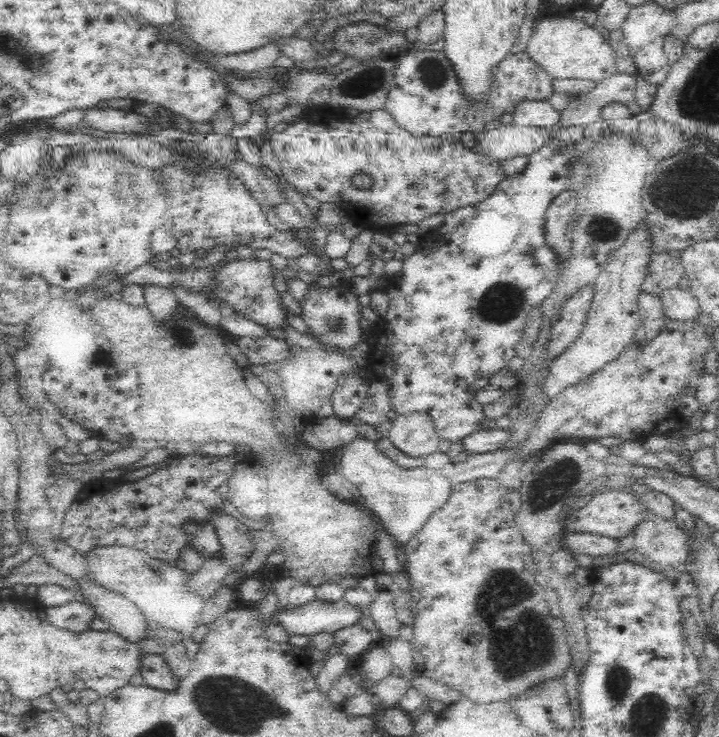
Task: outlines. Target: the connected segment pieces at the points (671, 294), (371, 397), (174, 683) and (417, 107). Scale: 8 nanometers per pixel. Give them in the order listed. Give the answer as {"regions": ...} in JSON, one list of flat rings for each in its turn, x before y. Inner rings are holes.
{"regions":[[[676,286,660,291,658,297,661,300,666,321,703,317,698,299,690,288]],[[371,378,367,398,355,414,355,420,367,425,384,428,391,416,388,385,382,380]],[[145,650,140,658,138,681,162,691,176,691,180,680,170,671,161,651]],[[417,46,408,52,403,51,402,55,395,62,394,85,388,94,388,101,385,104,385,111,390,113,390,117,410,135,414,137,431,140,436,137,455,137,464,138,470,134,484,132,484,126,491,121,503,120,510,117,512,110,524,100,547,100,557,97,553,93,553,79,539,68,524,49,515,49,506,56,506,59,494,70,494,82,490,96,486,98,484,104,474,104,471,106,469,101,461,92,460,84,454,73,451,63,438,47]]]}

